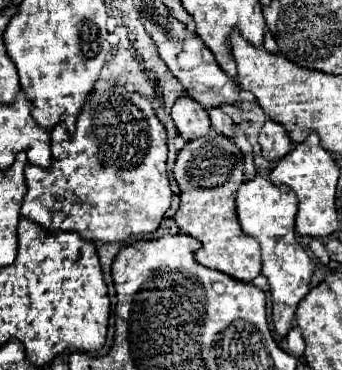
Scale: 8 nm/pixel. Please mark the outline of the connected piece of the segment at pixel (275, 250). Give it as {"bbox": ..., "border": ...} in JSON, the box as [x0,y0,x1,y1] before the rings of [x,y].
{"bbox":[236,176,314,336],"border":[[[256,176],[250,182],[244,182],[238,190],[236,198],[238,220],[246,236],[258,240],[262,248],[262,274],[268,278],[270,294],[274,300],[272,306],[272,322],[280,336],[286,336],[292,328],[292,320],[296,314],[298,302],[310,290],[310,278],[314,274],[314,262],[300,246],[294,232],[294,216],[296,216],[296,196],[290,188],[276,186],[264,176]]]}

